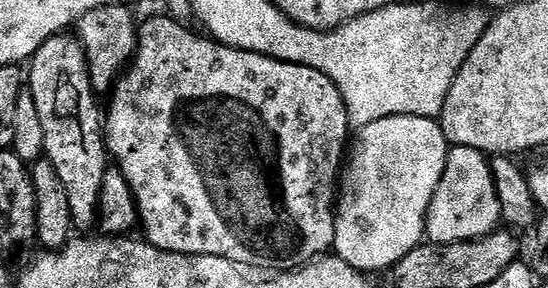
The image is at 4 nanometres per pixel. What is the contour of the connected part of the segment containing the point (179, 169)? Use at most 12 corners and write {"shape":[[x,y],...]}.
{"shape":[[169,16],[104,110],[145,241],[334,248],[352,134],[316,68]]}

